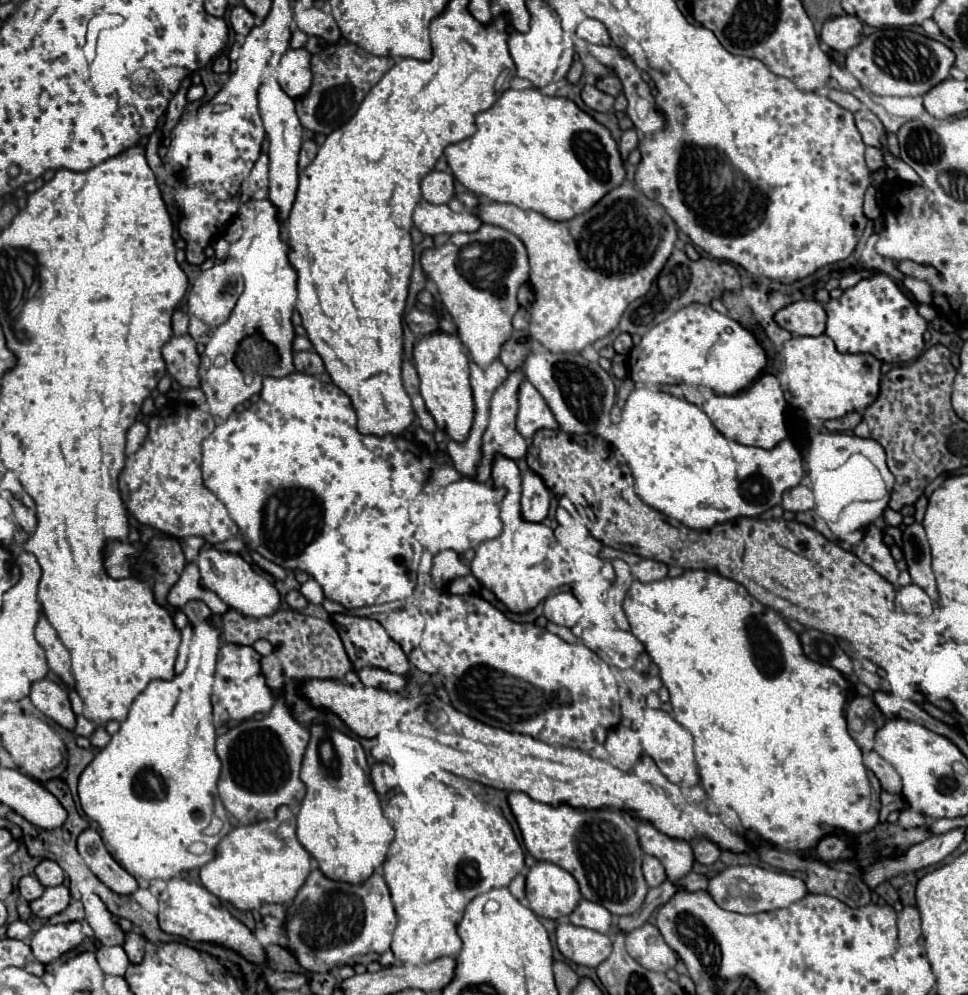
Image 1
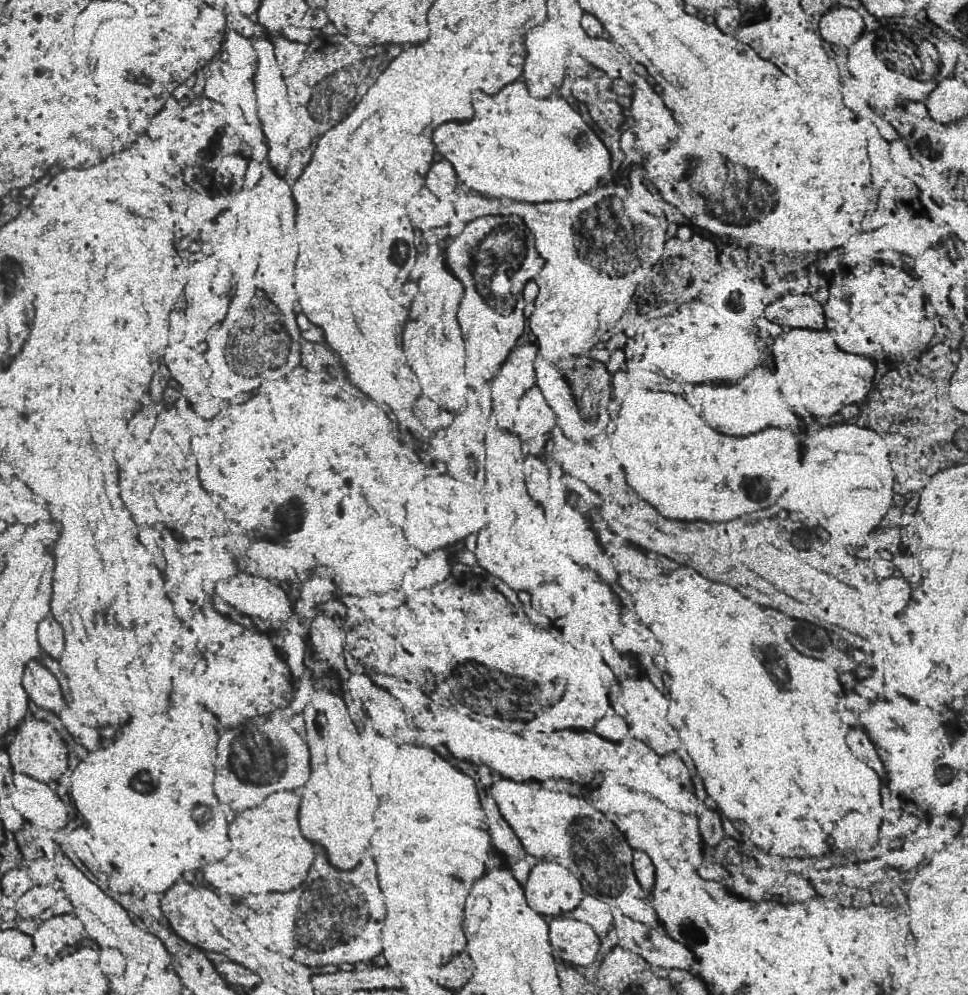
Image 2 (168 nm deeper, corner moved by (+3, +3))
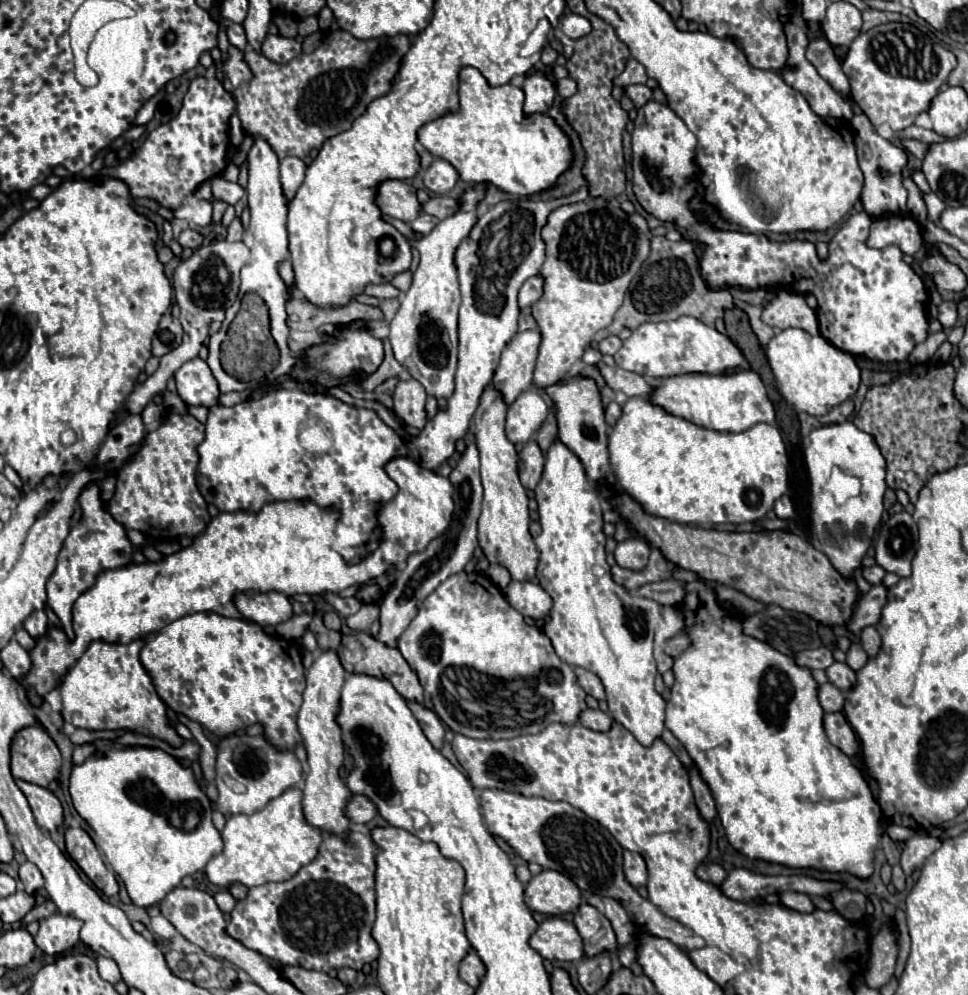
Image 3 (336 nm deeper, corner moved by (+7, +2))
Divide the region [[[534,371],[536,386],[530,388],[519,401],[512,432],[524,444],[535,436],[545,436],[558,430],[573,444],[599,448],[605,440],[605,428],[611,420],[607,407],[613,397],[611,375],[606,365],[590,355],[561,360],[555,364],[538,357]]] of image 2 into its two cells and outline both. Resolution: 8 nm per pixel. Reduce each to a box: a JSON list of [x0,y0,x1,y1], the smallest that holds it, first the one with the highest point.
[[535,355,612,448],[512,386,557,444]]

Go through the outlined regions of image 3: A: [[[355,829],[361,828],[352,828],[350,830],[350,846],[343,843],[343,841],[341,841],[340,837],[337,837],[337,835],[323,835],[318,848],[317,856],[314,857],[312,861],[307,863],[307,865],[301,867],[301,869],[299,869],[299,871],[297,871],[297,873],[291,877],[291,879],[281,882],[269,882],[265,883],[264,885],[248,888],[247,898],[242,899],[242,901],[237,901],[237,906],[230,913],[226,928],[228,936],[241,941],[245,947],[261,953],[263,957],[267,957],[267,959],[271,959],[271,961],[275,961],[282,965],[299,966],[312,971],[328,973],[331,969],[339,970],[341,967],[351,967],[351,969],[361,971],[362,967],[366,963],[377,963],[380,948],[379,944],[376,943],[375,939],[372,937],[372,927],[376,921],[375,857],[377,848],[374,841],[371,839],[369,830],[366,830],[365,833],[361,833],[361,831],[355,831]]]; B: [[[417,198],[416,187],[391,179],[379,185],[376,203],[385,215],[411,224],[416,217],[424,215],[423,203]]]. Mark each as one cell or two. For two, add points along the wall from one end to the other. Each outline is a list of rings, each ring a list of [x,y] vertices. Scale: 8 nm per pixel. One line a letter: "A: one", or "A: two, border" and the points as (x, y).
A: one
B: one

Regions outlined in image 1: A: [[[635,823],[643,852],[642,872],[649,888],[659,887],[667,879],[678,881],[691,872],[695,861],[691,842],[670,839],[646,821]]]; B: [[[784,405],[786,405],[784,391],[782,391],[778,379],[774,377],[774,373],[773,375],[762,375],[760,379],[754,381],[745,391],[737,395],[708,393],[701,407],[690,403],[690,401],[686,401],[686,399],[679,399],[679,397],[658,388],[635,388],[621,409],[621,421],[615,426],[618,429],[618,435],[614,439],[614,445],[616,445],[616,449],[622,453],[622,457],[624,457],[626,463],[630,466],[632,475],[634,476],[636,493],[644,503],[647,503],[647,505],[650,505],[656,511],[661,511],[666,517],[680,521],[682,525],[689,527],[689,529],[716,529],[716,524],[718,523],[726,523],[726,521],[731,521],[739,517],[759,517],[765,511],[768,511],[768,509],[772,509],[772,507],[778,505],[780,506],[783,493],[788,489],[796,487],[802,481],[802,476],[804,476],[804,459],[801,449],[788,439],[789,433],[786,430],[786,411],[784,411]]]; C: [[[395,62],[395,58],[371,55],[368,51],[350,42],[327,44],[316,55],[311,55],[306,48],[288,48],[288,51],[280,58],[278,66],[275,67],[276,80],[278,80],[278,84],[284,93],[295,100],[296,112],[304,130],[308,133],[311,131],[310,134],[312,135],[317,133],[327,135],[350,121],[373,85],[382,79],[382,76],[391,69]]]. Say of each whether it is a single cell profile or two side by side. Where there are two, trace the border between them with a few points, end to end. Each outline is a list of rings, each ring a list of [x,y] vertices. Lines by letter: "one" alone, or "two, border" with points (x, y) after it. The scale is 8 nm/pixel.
A: two, border (643, 854), (655, 856), (665, 868), (667, 878)
B: two, border (701, 407), (709, 420), (726, 437), (742, 444), (768, 449), (787, 438)
C: two, border (311, 55), (311, 84), (306, 92), (295, 100)

